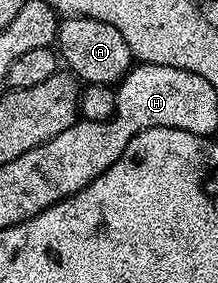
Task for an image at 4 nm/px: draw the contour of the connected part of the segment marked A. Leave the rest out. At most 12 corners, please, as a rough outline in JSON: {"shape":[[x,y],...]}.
{"shape":[[65,17],[55,49],[85,85],[116,86],[135,64],[111,23]]}

